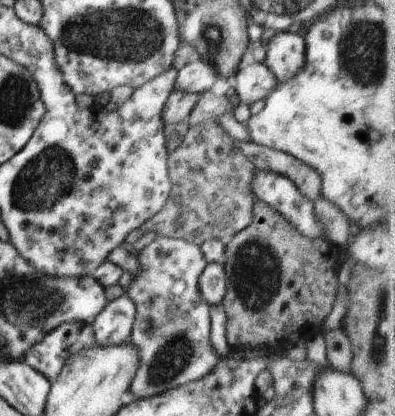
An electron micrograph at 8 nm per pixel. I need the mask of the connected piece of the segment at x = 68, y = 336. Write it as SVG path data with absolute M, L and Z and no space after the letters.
M70 321L51 330L38 344L33 345L25 354L24 361L54 382L73 354L96 345L91 323Z

